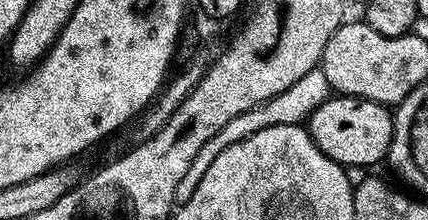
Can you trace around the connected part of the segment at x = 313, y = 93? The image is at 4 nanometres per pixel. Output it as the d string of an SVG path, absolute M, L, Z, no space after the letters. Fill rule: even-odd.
M317 66L308 73L304 73L304 77L300 77L300 81L296 81L296 85L292 85L284 93L272 97L258 107L253 107L236 117L232 117L232 121L228 121L228 125L224 125L224 129L220 129L214 134L206 142L204 149L200 149L200 153L196 153L188 173L184 173L184 181L180 181L178 186L177 202L183 204L188 201L188 197L192 197L194 187L200 185L200 177L204 177L208 165L212 165L212 161L216 161L216 157L220 157L220 153L224 153L224 149L228 145L238 143L242 139L248 138L252 133L256 133L260 129L268 129L272 125L280 125L281 123L301 124L303 121L309 120L311 113L331 98L331 95L332 88L328 77L324 77L321 66Z

